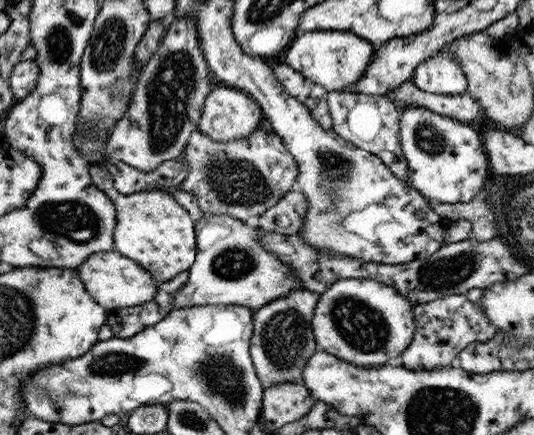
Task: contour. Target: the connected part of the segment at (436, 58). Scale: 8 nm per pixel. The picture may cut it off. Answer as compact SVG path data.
M440 50L416 65L410 81L426 93L458 95L467 91L466 79L458 61Z

